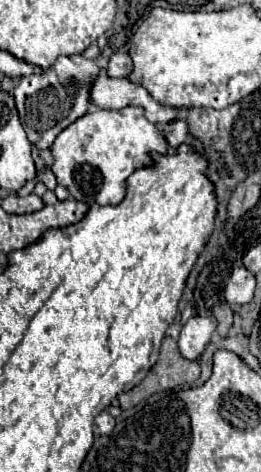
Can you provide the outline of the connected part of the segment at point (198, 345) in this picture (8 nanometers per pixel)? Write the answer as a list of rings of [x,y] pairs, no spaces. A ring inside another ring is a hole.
[[[191,317],[183,329],[181,329],[181,337],[179,337],[179,351],[185,359],[199,359],[205,351],[205,347],[209,345],[209,339],[215,331],[215,323],[207,317]]]

